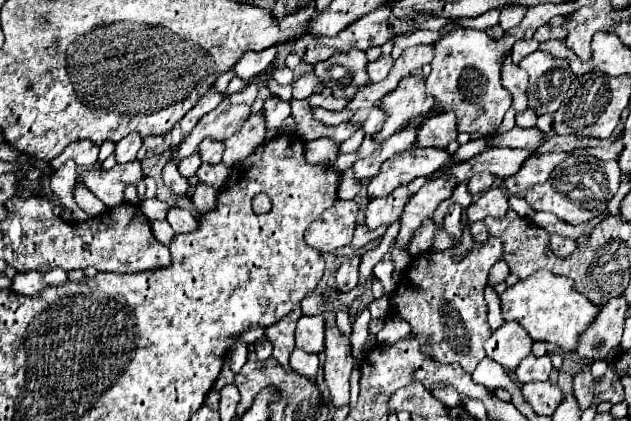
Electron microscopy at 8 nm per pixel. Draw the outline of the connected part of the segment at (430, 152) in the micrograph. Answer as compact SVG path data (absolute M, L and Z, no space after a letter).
M419 149L401 151L381 165L381 171L369 183L369 197L385 197L399 185L407 185L415 177L429 177L451 159L445 149Z

